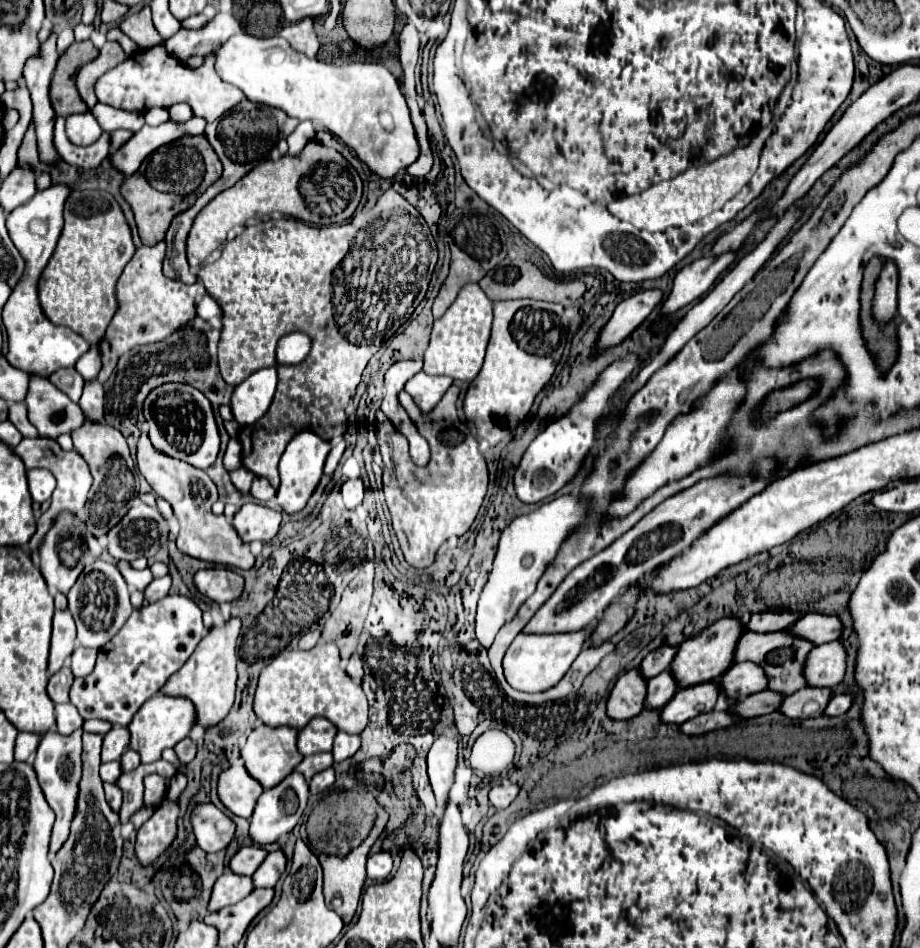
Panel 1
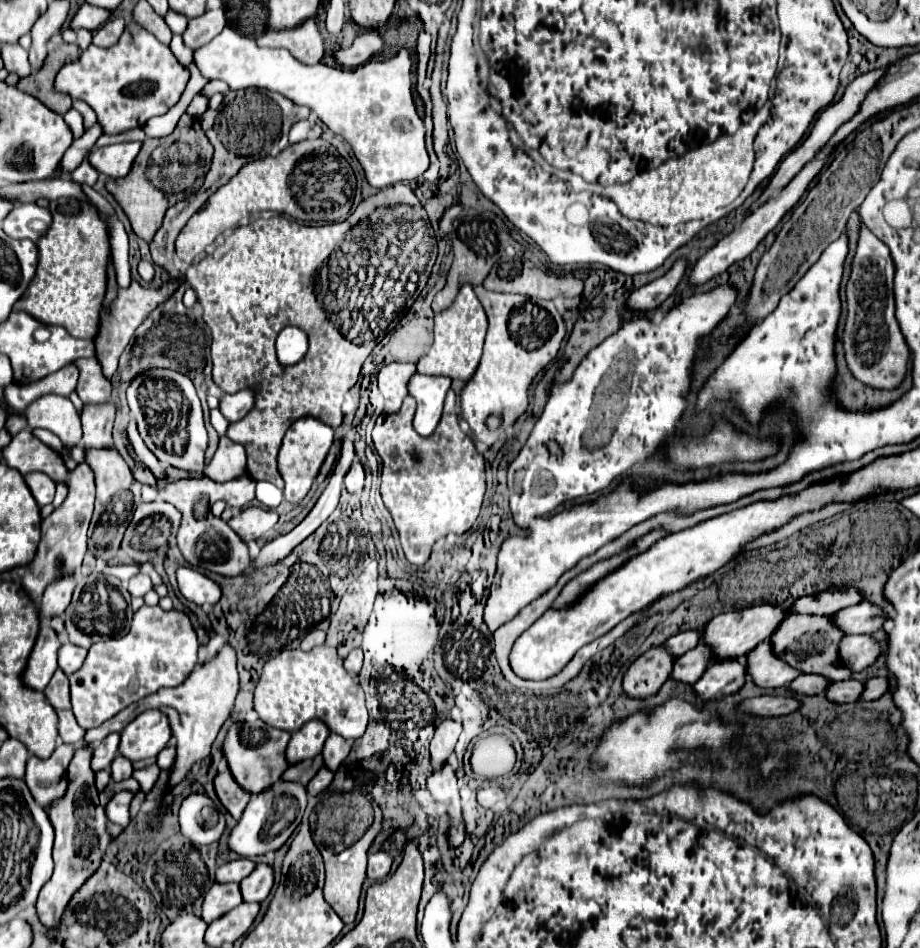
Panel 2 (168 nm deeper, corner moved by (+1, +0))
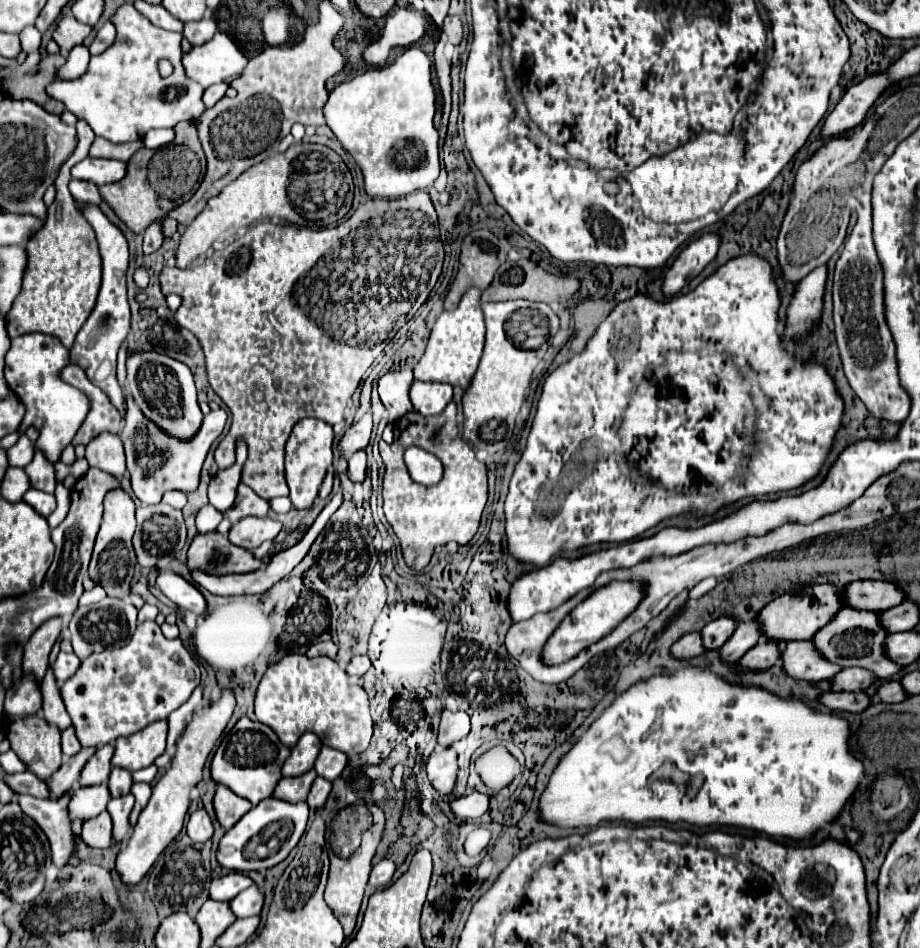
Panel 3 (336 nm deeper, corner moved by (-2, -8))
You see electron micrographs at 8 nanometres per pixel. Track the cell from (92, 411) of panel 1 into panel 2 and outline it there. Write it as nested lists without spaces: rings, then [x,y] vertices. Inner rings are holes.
[[[111,401],[83,405],[81,443],[85,447],[113,447],[113,437],[111,437],[113,419],[115,419],[115,405]]]

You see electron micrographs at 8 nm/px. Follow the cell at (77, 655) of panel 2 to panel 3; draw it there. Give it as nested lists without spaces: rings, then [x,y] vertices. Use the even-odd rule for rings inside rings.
[[[60,651],[58,657],[56,657],[56,661],[52,663],[52,673],[54,673],[56,681],[64,683],[66,679],[70,679],[76,673],[78,663],[80,663],[80,659],[74,653],[62,653]]]

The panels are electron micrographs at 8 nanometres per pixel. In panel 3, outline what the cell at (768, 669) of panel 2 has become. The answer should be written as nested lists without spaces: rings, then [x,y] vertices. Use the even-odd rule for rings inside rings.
[[[790,641],[786,643],[786,653],[782,653],[784,671],[794,679],[820,681],[832,679],[842,671],[842,665],[826,659],[814,645],[814,641]]]

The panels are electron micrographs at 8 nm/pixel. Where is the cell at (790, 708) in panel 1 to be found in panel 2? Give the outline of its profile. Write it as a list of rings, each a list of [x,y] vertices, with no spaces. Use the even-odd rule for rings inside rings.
[[[853,679],[837,681],[825,689],[825,697],[831,703],[853,703],[859,699],[861,689],[863,689],[861,681],[853,681]]]

